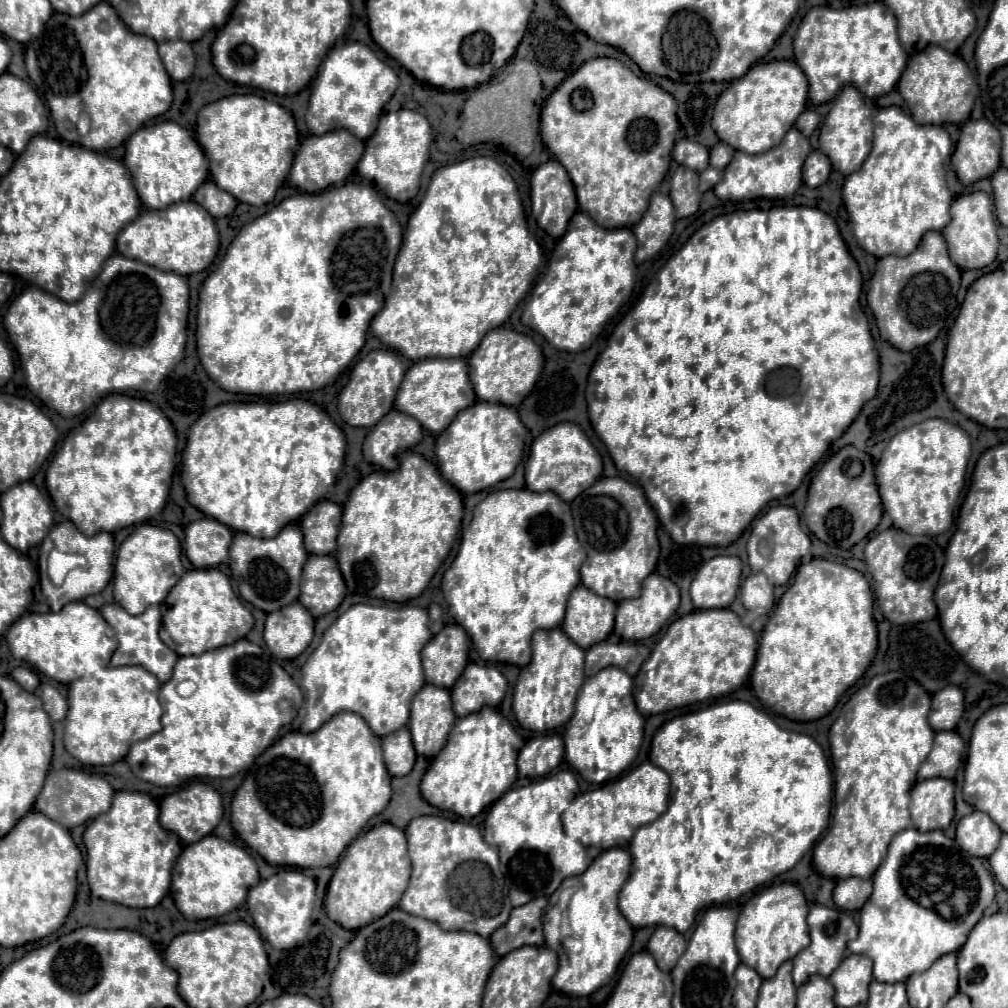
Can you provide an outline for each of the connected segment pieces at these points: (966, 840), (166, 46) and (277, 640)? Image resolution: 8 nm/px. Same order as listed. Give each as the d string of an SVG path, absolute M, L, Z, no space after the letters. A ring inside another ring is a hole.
M973 811L957 825L957 843L977 857L991 857L1001 839L1001 829L983 811Z
M181 39L165 41L159 45L159 55L173 81L187 81L191 77L195 67L195 53L189 43Z
M299 601L267 615L263 639L277 659L295 659L313 639L315 619Z

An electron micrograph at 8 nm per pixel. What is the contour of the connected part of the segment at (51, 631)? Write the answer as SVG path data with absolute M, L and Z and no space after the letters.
M83 601L67 603L57 613L25 613L13 627L9 627L7 643L13 657L27 661L43 675L65 685L107 667L117 649L115 631L105 623L97 609Z

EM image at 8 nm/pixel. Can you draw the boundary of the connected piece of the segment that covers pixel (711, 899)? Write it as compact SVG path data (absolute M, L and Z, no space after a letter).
M745 701L713 703L701 711L687 713L687 715L681 715L681 717L665 723L653 737L651 763L661 767L665 773L669 773L669 777L671 777L671 803L669 803L669 809L659 819L639 827L635 837L631 839L631 845L629 845L629 851L633 855L633 871L619 893L619 909L625 915L625 919L629 919L629 923L633 927L665 925L665 927L673 927L679 933L685 933L695 923L697 913L703 911L705 907L729 903L729 901L745 895L747 891L753 891L755 887L771 881L773 877L793 869L797 865L797 861L809 851L809 847L821 837L821 833L829 825L833 779L831 779L831 769L827 765L823 749L809 735L781 728L767 713L755 709L751 703L745 703Z

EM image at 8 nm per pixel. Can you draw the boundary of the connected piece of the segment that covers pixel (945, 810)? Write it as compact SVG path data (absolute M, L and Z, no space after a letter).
M935 777L919 781L911 791L911 821L919 831L947 829L955 815L953 781Z

